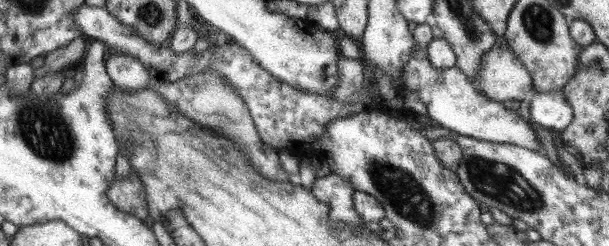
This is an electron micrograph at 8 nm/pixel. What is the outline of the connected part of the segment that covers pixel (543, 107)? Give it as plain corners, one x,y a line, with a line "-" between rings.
560,89
548,93
537,92
530,102
532,121
550,130
562,131
573,120
573,109

